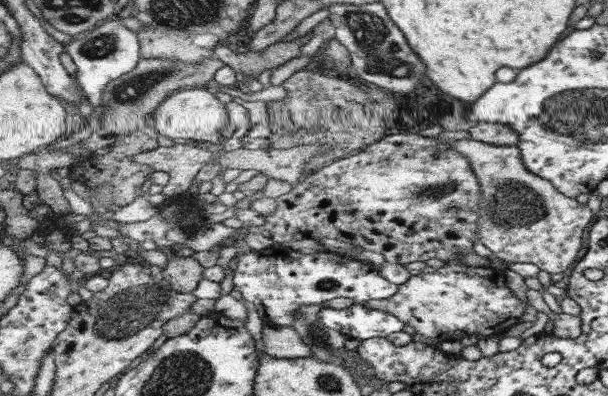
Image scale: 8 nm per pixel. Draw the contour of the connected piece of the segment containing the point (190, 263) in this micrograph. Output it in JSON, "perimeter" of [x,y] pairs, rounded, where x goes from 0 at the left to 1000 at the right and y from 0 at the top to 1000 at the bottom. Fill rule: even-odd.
{"perimeter":[[[285,646],[268,677],[265,699],[298,740],[317,740],[337,699],[332,672],[319,649]]]}

